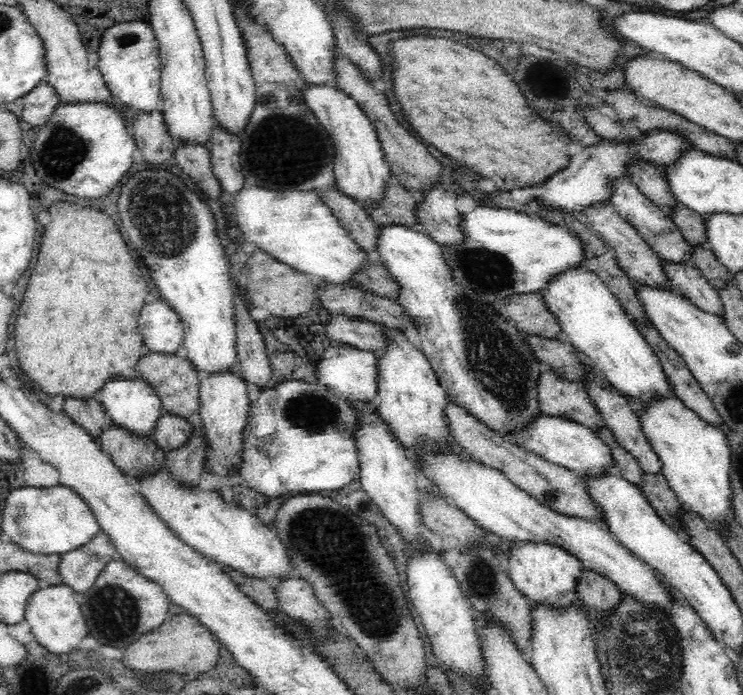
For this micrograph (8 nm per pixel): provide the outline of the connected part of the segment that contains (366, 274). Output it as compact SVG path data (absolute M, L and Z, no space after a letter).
M367 257L362 262L362 266L354 272L352 280L364 290L373 292L378 296L394 300L398 298L398 283L395 282L394 277L380 260L374 261Z

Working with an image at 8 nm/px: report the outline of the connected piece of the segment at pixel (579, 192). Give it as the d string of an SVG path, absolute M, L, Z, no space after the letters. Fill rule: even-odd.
M648 129L646 133L635 133L636 138L626 141L606 141L584 149L574 149L570 164L561 172L554 174L540 196L532 198L544 211L554 211L556 215L583 213L598 203L610 204L616 184L630 180L630 168L633 164L652 164L658 169L676 166L686 151L696 149L690 137L681 130Z

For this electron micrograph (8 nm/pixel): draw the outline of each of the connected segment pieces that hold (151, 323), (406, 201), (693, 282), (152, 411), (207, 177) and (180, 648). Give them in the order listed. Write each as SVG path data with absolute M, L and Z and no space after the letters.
M162 298L143 304L138 326L147 351L177 352L182 344L184 331L181 318Z
M392 178L388 191L381 200L381 206L374 207L372 212L368 213L382 227L402 225L426 234L421 217L417 216L418 205L419 197L414 192L404 189L395 178Z
M664 261L663 267L674 291L700 310L719 317L723 316L723 302L718 289L712 286L694 265Z
M115 373L108 378L102 389L94 392L93 397L105 408L109 421L115 422L122 428L133 430L138 436L149 436L150 430L156 426L160 414L164 411L157 392L146 383L146 380L138 376L127 378L117 376Z
M178 141L173 156L164 168L172 174L194 180L206 198L223 198L220 181L212 171L210 149L202 142Z
M186 612L170 615L158 628L138 637L124 649L126 656L122 658L122 664L131 670L144 672L144 674L146 672L150 672L150 674L154 674L154 672L203 673L214 668L219 658L219 644L212 637L212 632Z

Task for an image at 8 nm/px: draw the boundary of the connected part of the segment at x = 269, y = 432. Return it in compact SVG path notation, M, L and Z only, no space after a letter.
M280 382L275 388L262 389L258 399L250 402L239 464L234 464L230 474L242 476L248 489L270 498L340 490L358 479L354 430L354 409L325 385Z

